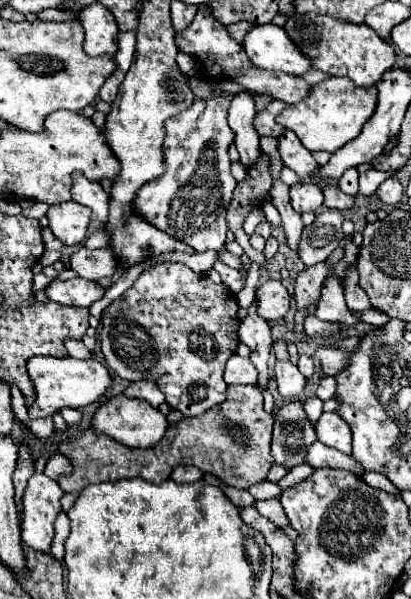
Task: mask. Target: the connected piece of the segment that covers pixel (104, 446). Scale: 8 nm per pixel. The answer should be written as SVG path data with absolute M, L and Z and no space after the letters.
M230 385L226 401L208 409L198 417L182 417L170 423L162 441L150 449L126 449L116 445L110 437L98 437L92 429L82 431L78 439L62 441L60 451L70 457L74 465L72 477L62 477L60 487L66 493L82 491L90 483L118 481L128 477L142 477L150 483L160 483L170 477L178 465L194 465L220 477L226 485L248 489L254 483L264 481L272 467L270 441L272 441L274 417L262 407L262 393L256 385Z

